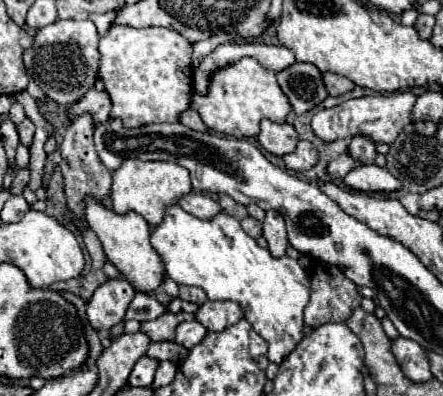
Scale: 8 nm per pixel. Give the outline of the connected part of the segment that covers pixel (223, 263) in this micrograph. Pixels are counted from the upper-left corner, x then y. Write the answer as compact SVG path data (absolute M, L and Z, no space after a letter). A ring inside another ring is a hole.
M177 204L169 206L163 222L153 228L151 244L161 254L163 262L165 262L167 276L173 282L197 286L197 288L205 290L209 300L233 300L233 302L237 302L243 310L245 320L267 342L267 346L269 346L267 358L271 362L281 364L281 360L287 354L291 354L295 350L295 346L301 342L303 328L305 328L303 308L309 302L309 276L307 276L307 272L293 258L289 258L289 256L273 258L267 248L259 248L257 242L243 232L239 220L235 220L233 216L229 216L225 212L219 212L211 220L199 220L199 218L187 214Z

